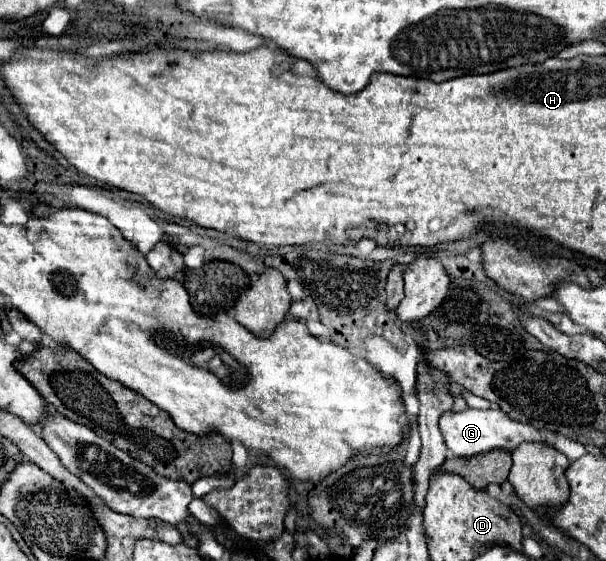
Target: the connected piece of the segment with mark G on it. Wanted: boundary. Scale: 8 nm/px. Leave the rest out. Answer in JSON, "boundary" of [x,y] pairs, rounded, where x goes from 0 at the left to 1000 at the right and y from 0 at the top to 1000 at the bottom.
{"boundary":[[[771,727],[767,734],[754,734],[754,738],[751,734],[734,734],[728,742],[724,759],[728,759],[728,770],[734,777],[738,799],[751,813],[787,813],[787,809],[810,806],[810,802],[847,806],[860,788],[893,788],[893,791],[903,791],[899,777],[893,777],[886,763],[843,749],[823,727],[807,727],[807,731],[777,731],[777,727]]]}

